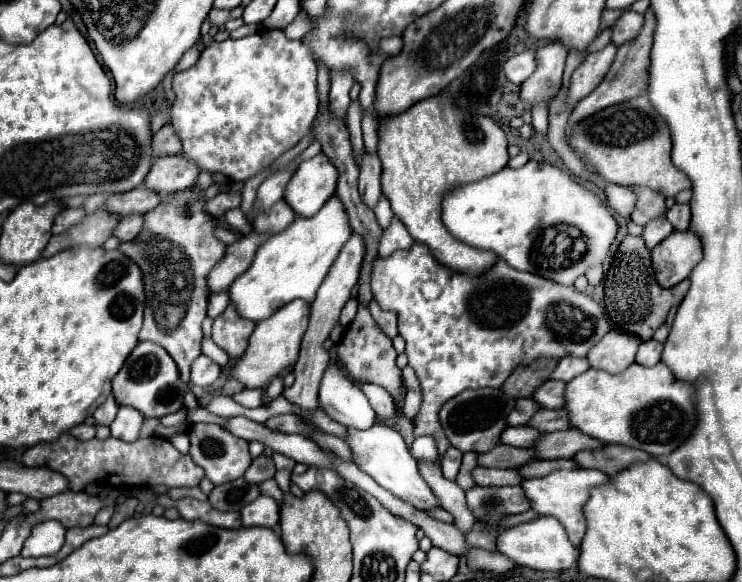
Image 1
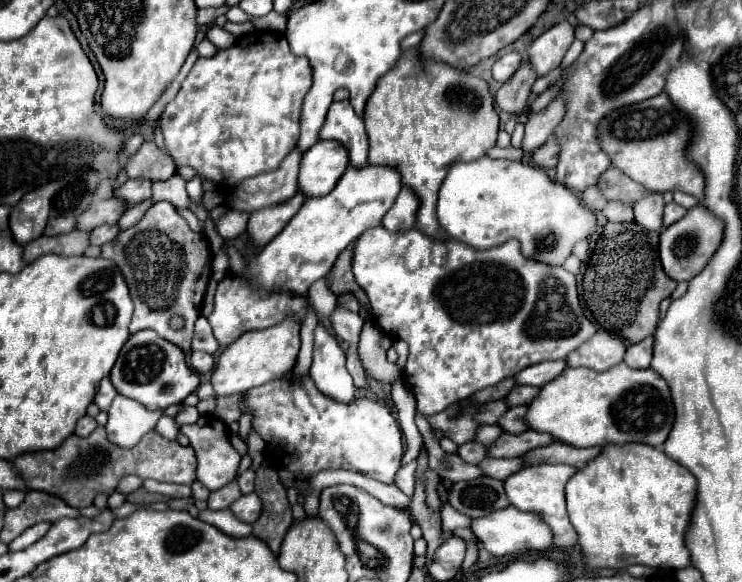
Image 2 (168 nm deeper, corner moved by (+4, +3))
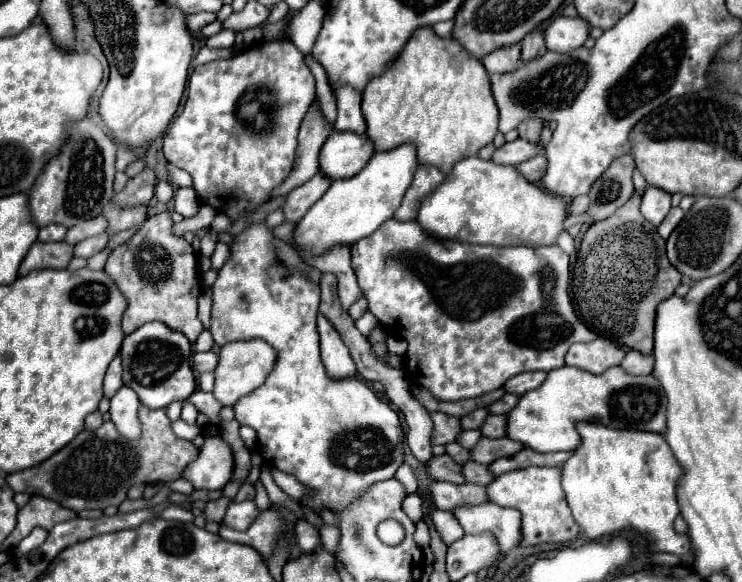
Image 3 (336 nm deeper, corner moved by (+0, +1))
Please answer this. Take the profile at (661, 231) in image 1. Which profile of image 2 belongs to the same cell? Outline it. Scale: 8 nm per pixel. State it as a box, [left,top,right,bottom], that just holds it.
[635,194,663,230]

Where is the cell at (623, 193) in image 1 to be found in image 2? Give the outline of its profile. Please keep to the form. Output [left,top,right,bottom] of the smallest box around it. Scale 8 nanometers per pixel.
[583,186,607,210]

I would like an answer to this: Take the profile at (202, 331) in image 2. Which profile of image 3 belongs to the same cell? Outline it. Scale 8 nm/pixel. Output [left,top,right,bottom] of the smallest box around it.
[193,330,213,352]

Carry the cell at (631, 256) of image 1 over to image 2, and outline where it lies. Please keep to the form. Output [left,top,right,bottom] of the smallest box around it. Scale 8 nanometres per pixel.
[583,222,677,344]

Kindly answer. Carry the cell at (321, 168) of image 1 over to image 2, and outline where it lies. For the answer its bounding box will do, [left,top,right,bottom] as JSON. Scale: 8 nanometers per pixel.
[297,142,347,198]

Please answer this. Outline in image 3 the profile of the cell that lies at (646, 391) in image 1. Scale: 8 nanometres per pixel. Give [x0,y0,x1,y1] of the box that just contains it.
[507,366,667,452]

